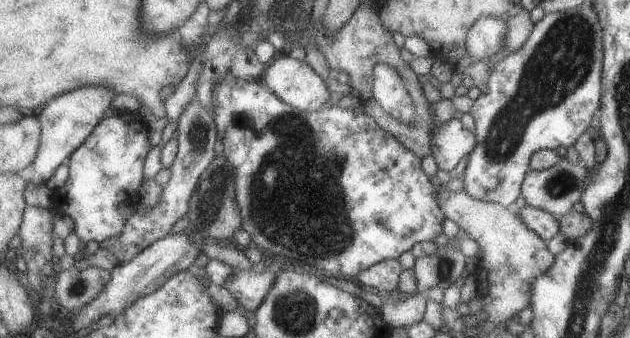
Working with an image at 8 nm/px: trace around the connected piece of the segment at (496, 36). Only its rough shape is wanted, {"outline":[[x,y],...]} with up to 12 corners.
{"outline":[[481,16],[468,30],[466,52],[490,60],[504,50],[508,24]]}

